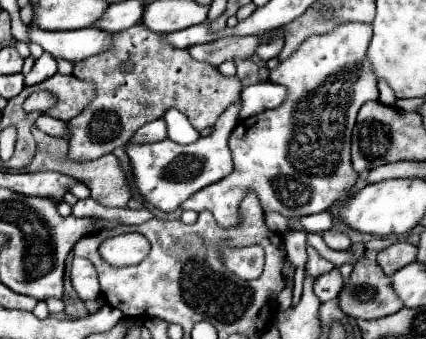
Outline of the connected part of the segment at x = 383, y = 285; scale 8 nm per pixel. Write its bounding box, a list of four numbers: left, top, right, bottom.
[338,257,402,319]

